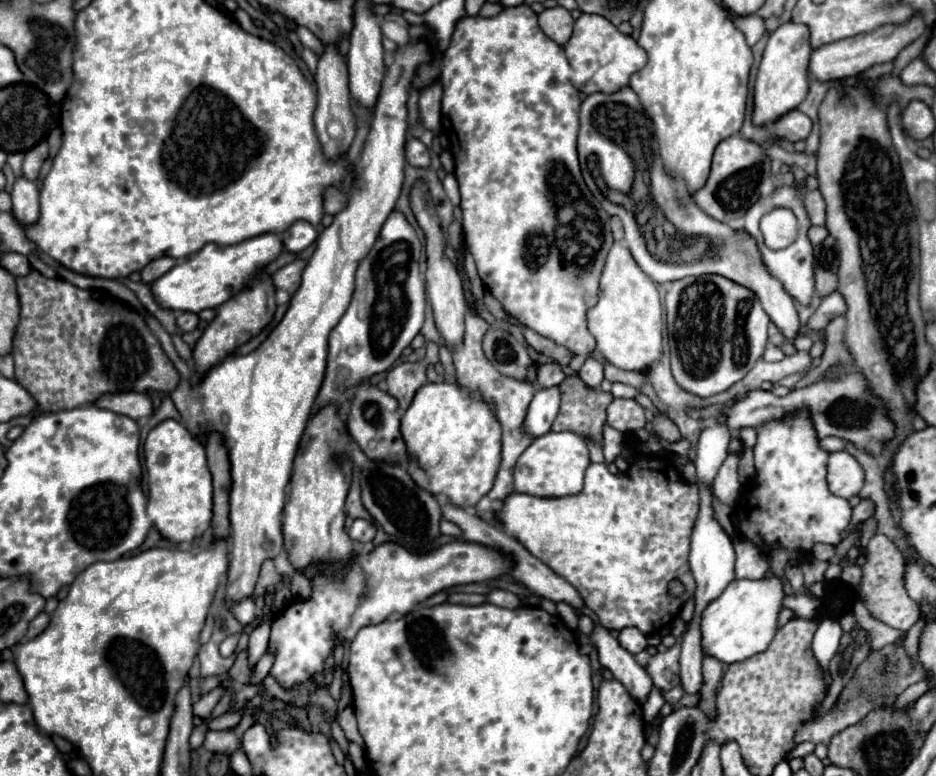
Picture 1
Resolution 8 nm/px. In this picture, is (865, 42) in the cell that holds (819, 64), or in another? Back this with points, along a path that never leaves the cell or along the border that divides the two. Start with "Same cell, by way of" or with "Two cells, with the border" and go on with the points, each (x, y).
Same cell, by way of (841, 50)

